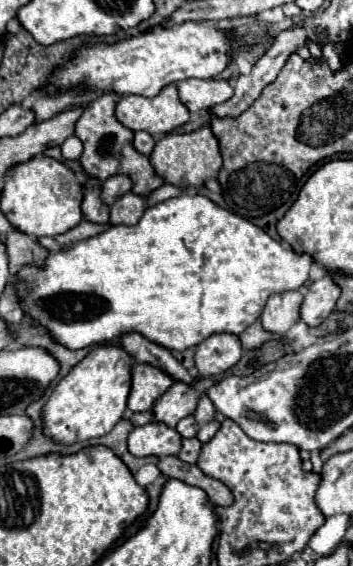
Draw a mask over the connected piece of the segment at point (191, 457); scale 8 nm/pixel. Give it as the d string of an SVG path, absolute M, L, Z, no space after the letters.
M185 438L183 440L183 448L181 452L177 454L183 462L189 462L189 464L195 464L197 458L199 458L199 452L201 452L201 442L197 438Z

